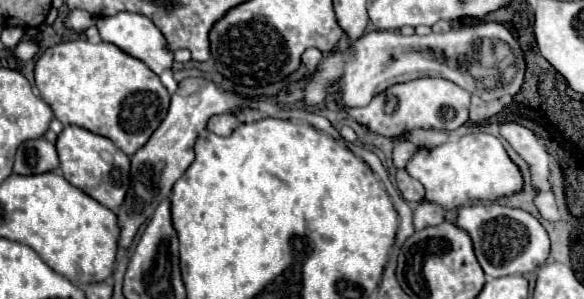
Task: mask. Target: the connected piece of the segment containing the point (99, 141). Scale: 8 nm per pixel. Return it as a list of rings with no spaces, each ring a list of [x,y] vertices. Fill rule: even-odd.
[[[67,125],[59,133],[55,147],[61,163],[59,169],[71,185],[85,191],[89,197],[93,197],[109,209],[123,203],[129,187],[129,157],[121,149],[117,149],[107,137],[95,135],[77,125]]]

